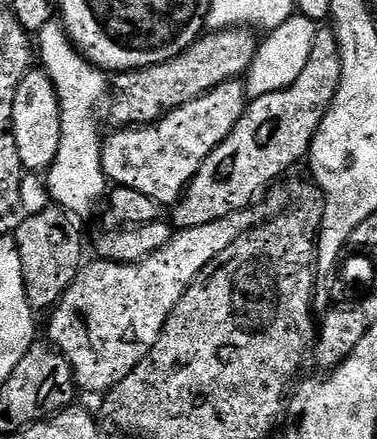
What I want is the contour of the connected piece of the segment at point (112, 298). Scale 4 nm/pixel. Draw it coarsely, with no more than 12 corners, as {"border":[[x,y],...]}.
{"border":[[286,210],[178,230],[140,263],[86,262],[48,342],[108,393],[159,341],[195,277]]}

